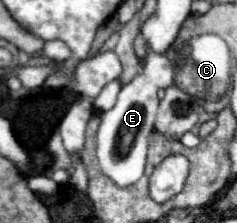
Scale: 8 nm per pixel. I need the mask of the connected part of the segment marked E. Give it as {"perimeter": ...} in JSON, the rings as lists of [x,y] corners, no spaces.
{"perimeter":[[[148,53],[144,71],[136,75],[128,85],[124,85],[118,93],[118,101],[110,111],[100,115],[100,129],[96,139],[96,155],[100,161],[100,169],[108,175],[116,185],[126,187],[136,183],[144,175],[146,165],[146,139],[154,131],[154,121],[158,113],[158,89],[166,89],[174,83],[174,67],[168,57]]]}

